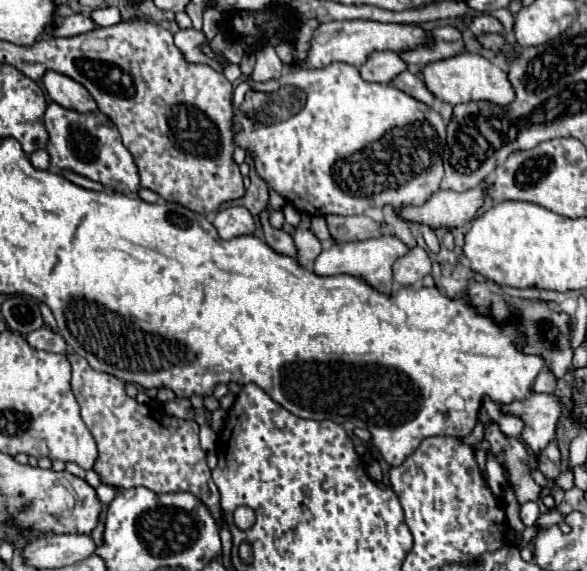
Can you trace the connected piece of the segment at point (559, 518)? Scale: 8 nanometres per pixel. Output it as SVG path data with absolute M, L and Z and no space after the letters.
M552 510L552 512L542 514L542 516L538 518L538 522L536 522L536 524L538 524L538 526L542 526L542 528L548 528L548 526L552 526L554 524L559 525L560 529L565 534L568 534L571 531L571 528L564 522L564 516L562 516L558 510Z

